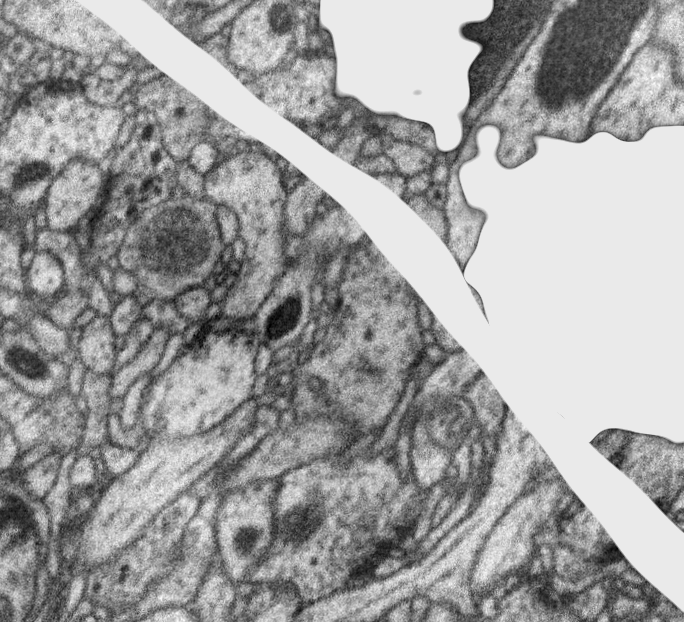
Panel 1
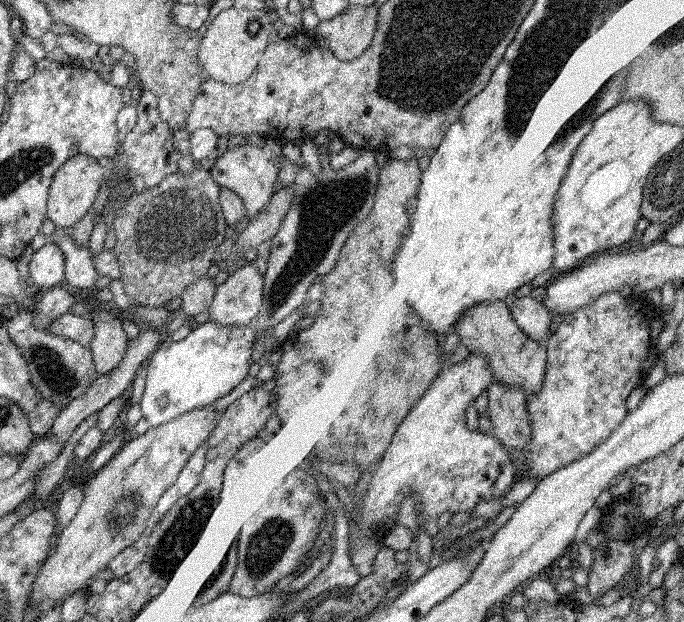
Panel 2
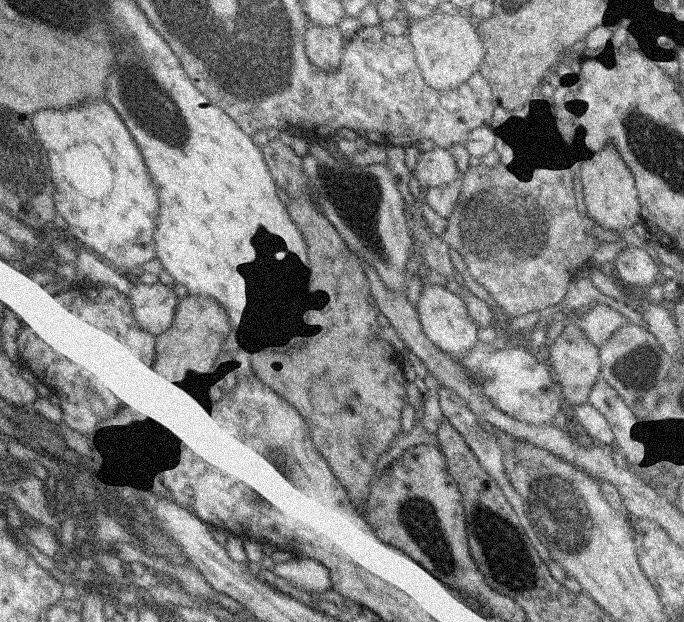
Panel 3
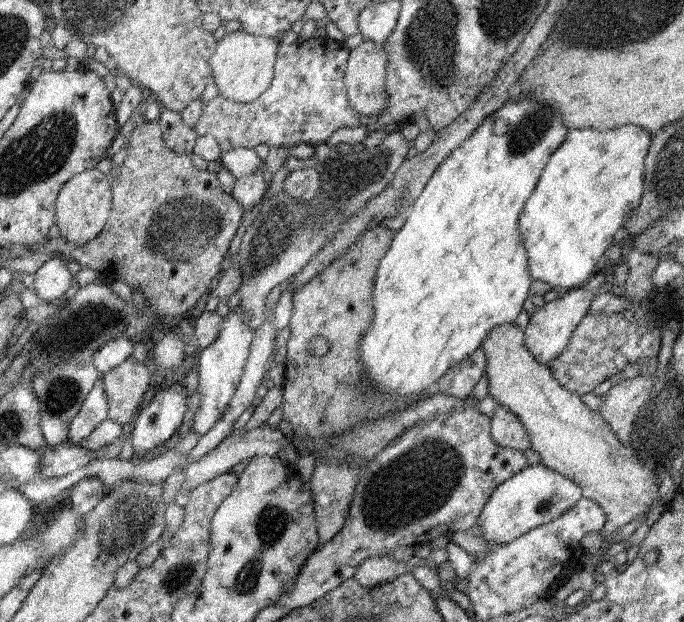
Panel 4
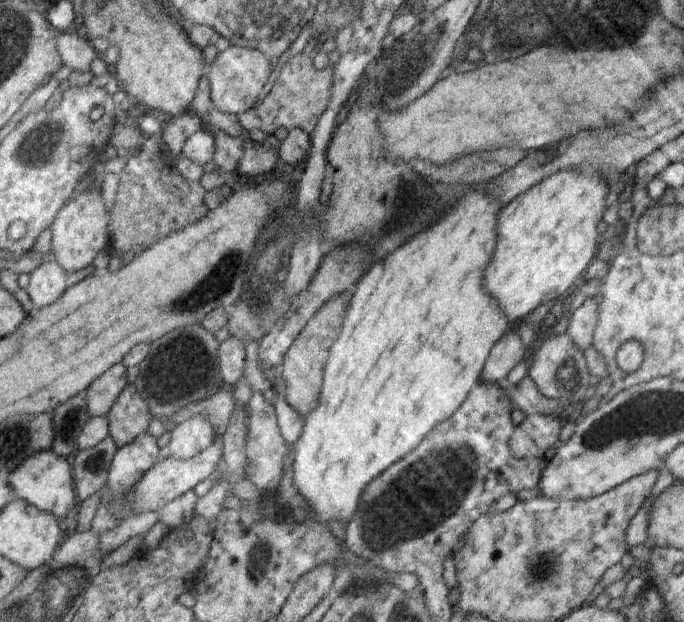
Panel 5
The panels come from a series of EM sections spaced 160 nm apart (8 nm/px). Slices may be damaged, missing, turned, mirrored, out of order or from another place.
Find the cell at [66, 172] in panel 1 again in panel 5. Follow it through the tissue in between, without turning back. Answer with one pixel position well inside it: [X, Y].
[80, 230]

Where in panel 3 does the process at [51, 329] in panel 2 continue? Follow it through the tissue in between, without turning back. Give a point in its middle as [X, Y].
[601, 321]

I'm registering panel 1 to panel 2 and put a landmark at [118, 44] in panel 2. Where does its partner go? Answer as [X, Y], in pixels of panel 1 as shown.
[113, 64]

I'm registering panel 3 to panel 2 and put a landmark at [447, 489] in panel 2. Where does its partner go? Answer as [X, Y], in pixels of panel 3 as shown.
[235, 494]

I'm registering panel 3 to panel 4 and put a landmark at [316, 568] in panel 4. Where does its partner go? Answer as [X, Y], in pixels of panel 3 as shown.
[360, 577]

